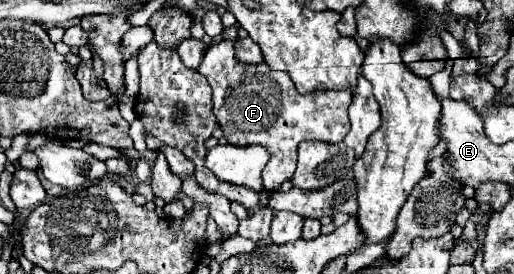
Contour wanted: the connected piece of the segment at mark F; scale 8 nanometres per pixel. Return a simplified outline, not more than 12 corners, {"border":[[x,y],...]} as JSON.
{"border":[[210,46],[198,72],[236,146],[260,144],[266,190],[302,140],[344,140],[352,90],[300,94],[286,72]]}

